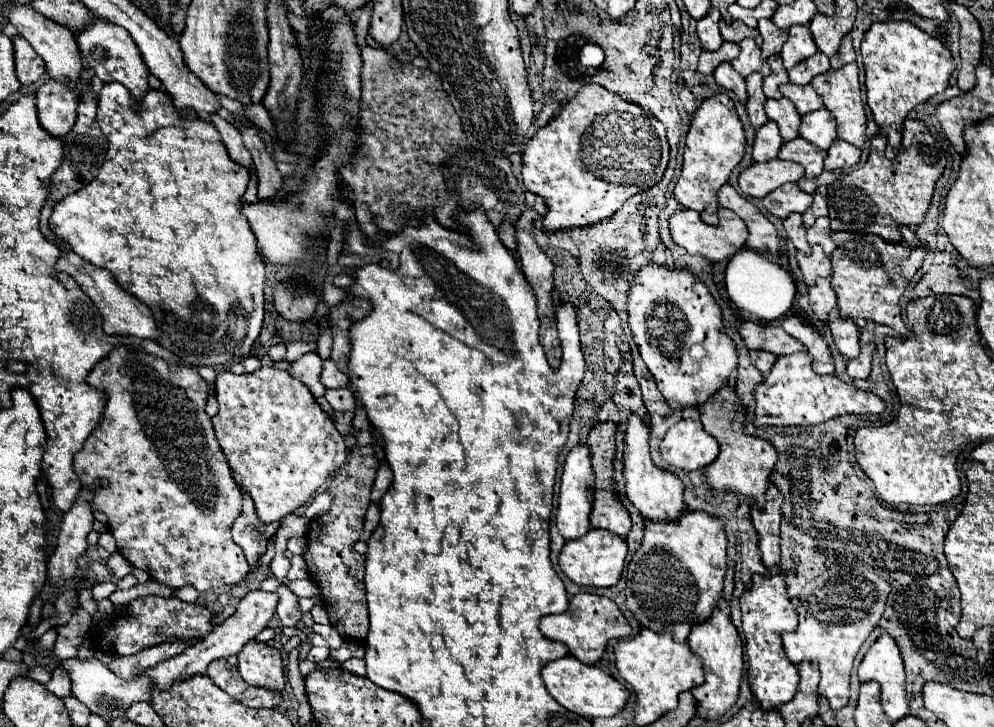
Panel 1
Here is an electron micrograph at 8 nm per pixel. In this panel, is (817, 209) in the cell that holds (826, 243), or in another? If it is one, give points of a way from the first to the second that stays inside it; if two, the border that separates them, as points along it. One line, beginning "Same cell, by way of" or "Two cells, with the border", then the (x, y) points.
Two cells, with the border (806, 229), (809, 229), (811, 226), (813, 226), (817, 218), (828, 216)

